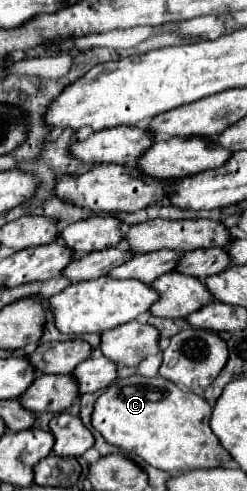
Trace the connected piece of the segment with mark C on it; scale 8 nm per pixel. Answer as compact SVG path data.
M131 375L125 379L115 379L95 401L95 411L91 415L91 425L97 429L109 445L115 445L119 449L131 451L139 455L145 463L151 467L157 467L167 473L179 473L185 469L205 469L205 467L221 467L223 463L231 463L229 453L219 445L219 439L213 435L209 427L209 417L211 417L211 405L183 389L173 385L171 381L165 381L163 377L141 377L141 375Z

